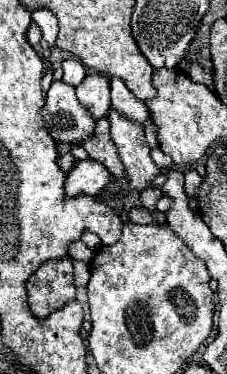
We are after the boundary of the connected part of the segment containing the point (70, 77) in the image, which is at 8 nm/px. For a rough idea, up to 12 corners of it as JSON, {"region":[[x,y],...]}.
{"region":[[79,60],[63,62],[63,82],[79,86],[85,66]]}

